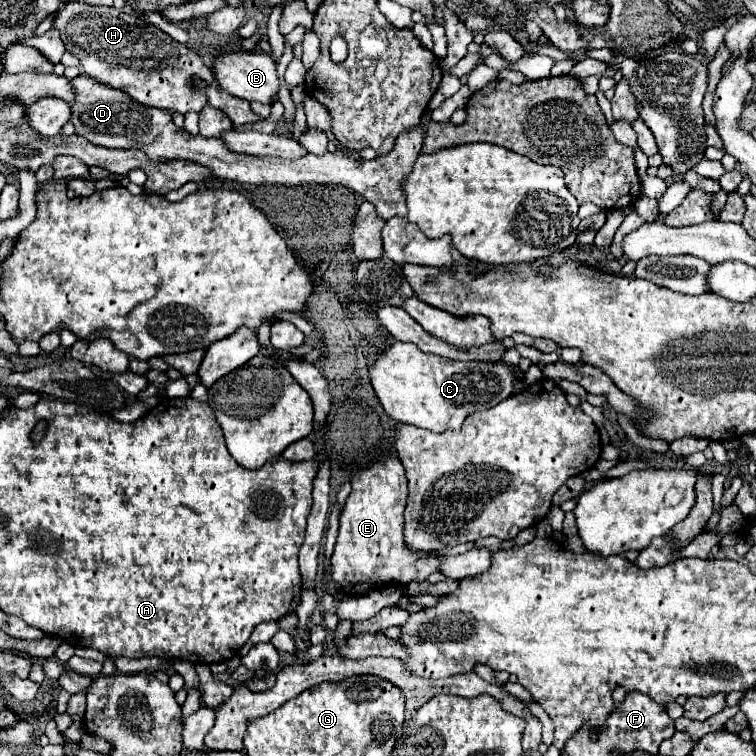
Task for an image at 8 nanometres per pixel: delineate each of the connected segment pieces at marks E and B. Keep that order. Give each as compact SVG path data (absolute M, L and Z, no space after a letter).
M379 458L371 468L361 470L351 480L351 494L345 502L339 536L331 556L331 576L349 596L367 594L387 584L425 582L429 574L439 572L443 556L437 552L411 550L403 538L403 512L407 504L405 468L397 458Z
M241 50L241 52L227 52L227 54L223 54L221 58L217 58L213 62L213 68L215 68L215 78L221 82L221 86L229 94L233 94L237 98L243 98L247 102L271 104L273 98L279 92L277 64L265 52L257 52L257 50L251 50L251 52L245 52L245 50Z

